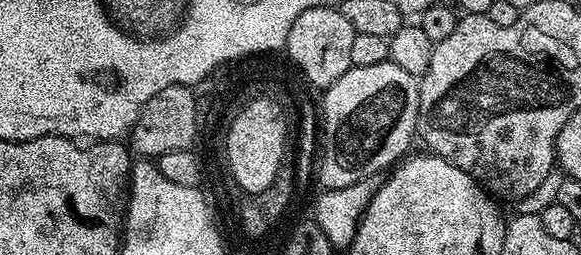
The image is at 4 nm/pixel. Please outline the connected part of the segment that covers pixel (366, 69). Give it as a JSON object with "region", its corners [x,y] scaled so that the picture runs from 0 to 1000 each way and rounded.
{"region":[[[664,239],[623,263],[606,259],[597,286],[590,286],[590,302],[558,345],[559,612],[549,624],[554,737],[596,733],[611,725],[620,702],[654,690],[656,667],[661,675],[675,659],[706,588],[704,557],[718,529],[719,337],[719,314],[701,286],[701,271]]]}

